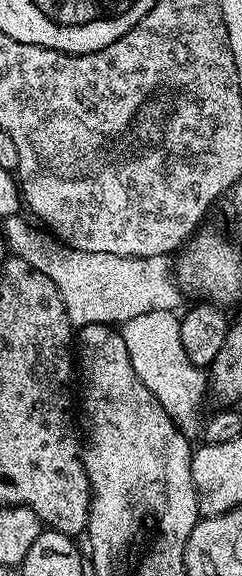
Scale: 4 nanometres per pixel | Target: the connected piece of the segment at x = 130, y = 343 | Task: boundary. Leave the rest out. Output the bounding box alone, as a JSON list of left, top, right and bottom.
[122,310,209,438]

